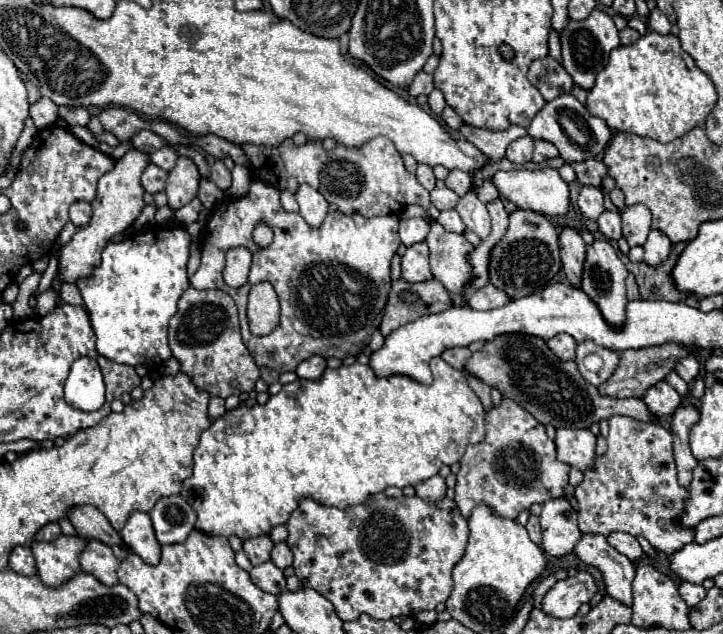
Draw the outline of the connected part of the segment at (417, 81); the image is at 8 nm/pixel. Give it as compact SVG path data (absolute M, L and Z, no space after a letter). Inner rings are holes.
M419 71L417 77L413 79L411 87L409 87L409 95L417 97L417 95L429 95L433 91L433 77L425 71Z

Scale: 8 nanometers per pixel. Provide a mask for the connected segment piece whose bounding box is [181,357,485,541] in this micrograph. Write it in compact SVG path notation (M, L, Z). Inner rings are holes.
M441 357L431 361L433 383L423 385L407 375L377 377L369 365L327 369L321 379L297 379L283 385L265 405L237 407L227 411L201 433L193 455L193 475L183 481L181 497L195 509L195 529L207 535L237 535L239 539L269 533L275 525L287 523L303 495L313 495L321 505L349 507L363 503L385 487L417 485L439 473L443 465L459 461L467 445L485 439L485 409L467 385L461 371L455 371Z

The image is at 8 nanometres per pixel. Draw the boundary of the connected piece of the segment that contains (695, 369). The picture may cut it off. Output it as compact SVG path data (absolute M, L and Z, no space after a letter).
M687 355L687 357L679 359L675 371L677 371L687 383L693 383L693 381L699 377L699 361L695 359L695 355Z

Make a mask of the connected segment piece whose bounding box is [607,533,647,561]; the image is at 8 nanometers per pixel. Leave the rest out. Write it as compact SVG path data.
M615 533L615 535L609 535L607 541L609 541L619 553L623 553L625 557L629 557L631 561L639 561L639 559L647 557L645 551L641 549L639 541L637 541L633 535L627 535L627 533Z

